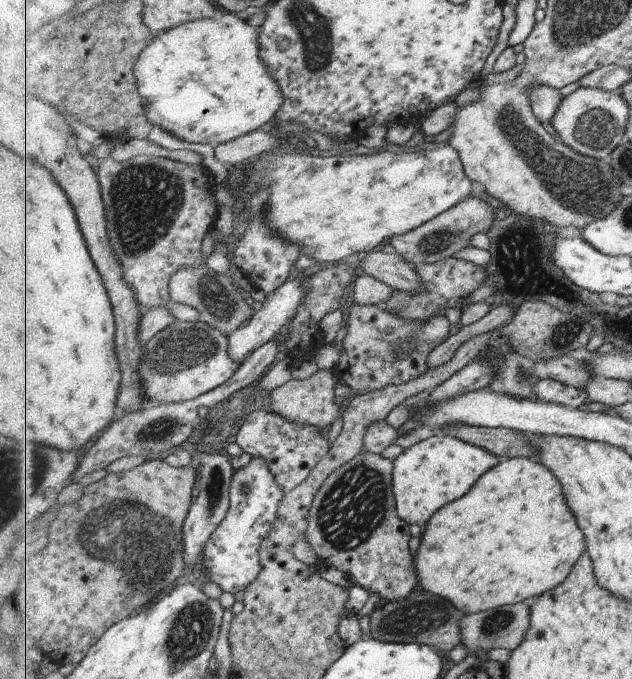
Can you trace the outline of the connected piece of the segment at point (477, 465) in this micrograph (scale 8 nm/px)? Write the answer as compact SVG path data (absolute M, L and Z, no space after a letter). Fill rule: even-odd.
M434 434L411 445L394 461L394 493L399 516L410 525L429 524L437 510L465 496L477 484L477 480L497 464L499 456L493 452L453 436Z

